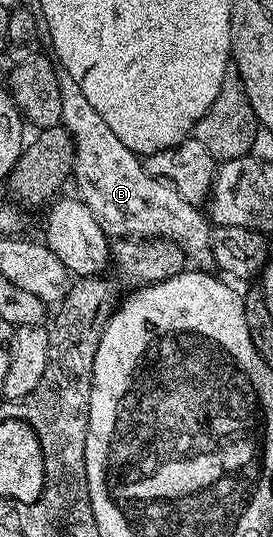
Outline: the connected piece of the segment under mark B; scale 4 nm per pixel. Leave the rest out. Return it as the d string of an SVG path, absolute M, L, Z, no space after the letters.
M60 71L62 127L75 143L73 185L78 199L89 206L93 218L109 238L162 238L172 240L187 255L188 261L200 269L214 265L211 250L213 228L208 217L196 205L190 204L167 180L149 174L144 161L109 126L105 118L93 110L89 98L73 82L73 74Z

